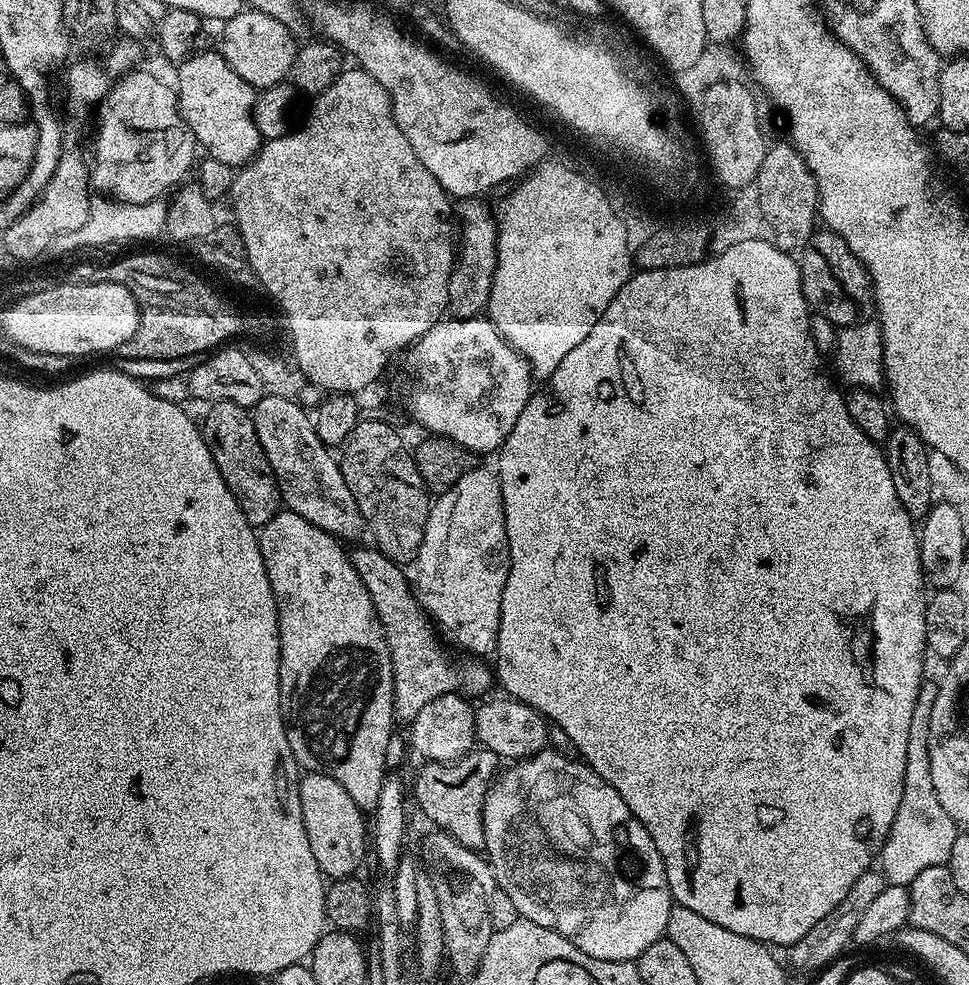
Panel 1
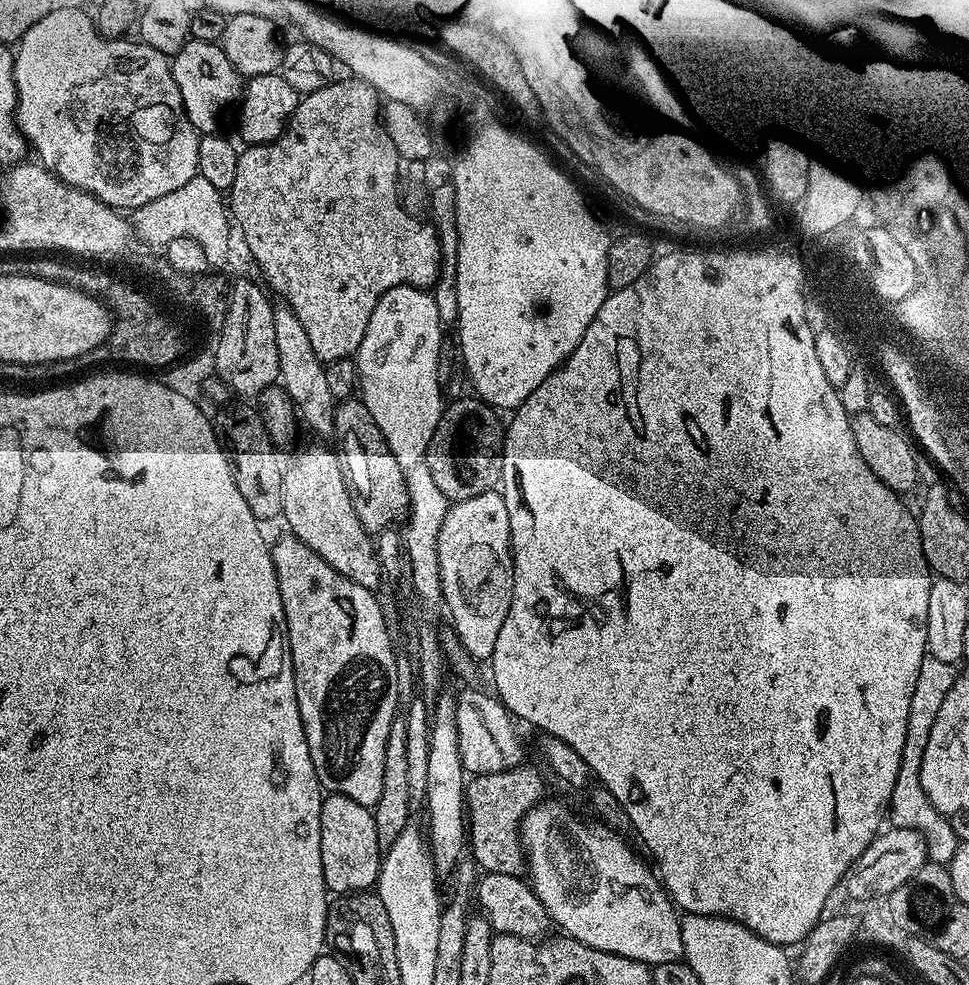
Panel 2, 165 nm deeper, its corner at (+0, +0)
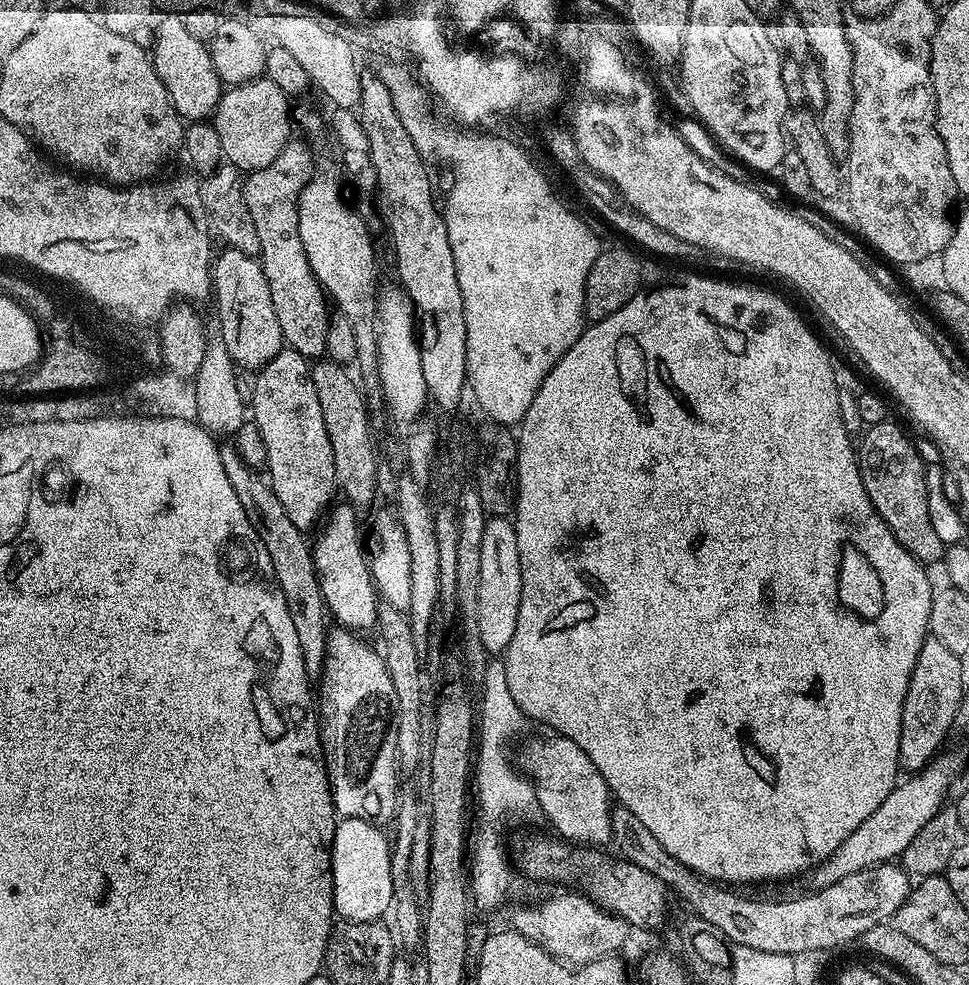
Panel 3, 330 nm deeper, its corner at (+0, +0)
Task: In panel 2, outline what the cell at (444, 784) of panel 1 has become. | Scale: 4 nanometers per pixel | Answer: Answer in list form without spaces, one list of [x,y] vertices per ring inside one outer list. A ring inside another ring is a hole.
[[[511,768],[467,781],[467,843],[477,869],[494,874],[523,877],[526,872],[524,848],[520,844],[520,823],[536,804],[545,799],[544,780],[536,768]]]

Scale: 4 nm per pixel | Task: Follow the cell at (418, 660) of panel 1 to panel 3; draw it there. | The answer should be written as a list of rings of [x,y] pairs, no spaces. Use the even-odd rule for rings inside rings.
[[[286,346],[255,376],[252,396],[250,392],[250,416],[268,451],[266,475],[290,522],[300,532],[311,533],[311,528],[315,529],[333,507],[332,495],[337,495],[338,483],[334,452],[322,420],[310,362]]]

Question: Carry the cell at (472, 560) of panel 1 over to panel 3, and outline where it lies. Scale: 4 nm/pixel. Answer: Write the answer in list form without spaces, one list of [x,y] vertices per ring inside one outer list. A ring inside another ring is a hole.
[[[493,516],[486,520],[485,533],[482,534],[481,566],[475,569],[474,577],[478,580],[475,632],[480,636],[481,644],[488,654],[502,654],[510,646],[510,638],[514,636],[522,594],[516,526],[511,519]]]

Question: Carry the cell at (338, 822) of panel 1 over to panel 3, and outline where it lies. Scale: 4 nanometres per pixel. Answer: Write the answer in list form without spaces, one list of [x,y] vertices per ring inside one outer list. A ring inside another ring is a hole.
[[[343,817],[336,825],[332,843],[332,906],[341,921],[376,922],[391,907],[394,882],[391,878],[392,847],[373,821]]]

